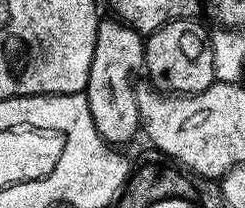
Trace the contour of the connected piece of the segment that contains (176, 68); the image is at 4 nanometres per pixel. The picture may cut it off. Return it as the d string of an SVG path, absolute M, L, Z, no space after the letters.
M179 18L173 22L162 24L153 34L147 35L144 44L144 68L143 73L153 87L161 92L170 94L197 94L206 88L210 88L216 81L214 72L214 52L212 51L212 35L209 27L204 27L196 18Z

